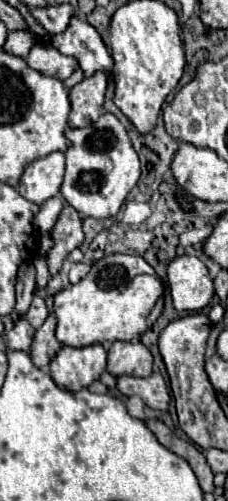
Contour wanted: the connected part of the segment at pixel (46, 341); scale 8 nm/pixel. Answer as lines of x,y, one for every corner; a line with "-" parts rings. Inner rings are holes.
49,315
47,321
37,329
35,339
33,339
31,359
33,359
35,367
41,371
49,371
49,361
61,349
61,343
55,337
55,327
57,327
57,319
55,319
55,315

